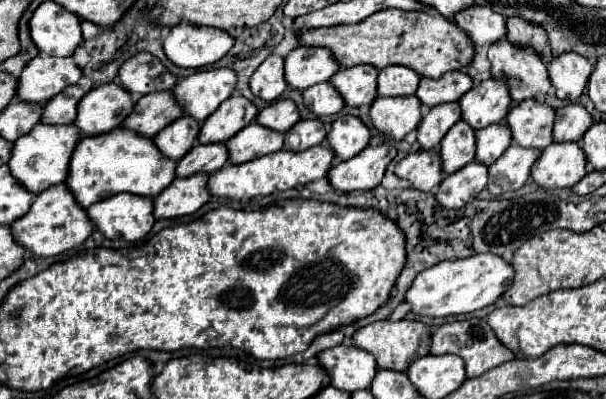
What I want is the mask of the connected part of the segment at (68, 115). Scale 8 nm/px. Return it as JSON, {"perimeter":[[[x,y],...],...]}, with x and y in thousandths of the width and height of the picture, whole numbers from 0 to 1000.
{"perimeter":[[[130,213],[111,218],[107,228],[101,228],[101,238],[91,238],[71,278],[71,308],[91,308],[91,313],[104,313],[104,308],[120,308],[127,293],[127,263],[134,253],[134,243],[140,238],[140,228]]]}

